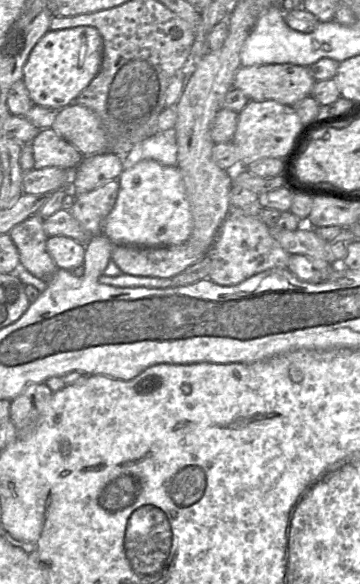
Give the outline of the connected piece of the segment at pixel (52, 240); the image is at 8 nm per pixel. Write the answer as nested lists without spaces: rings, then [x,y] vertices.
[[[61,235],[48,237],[46,243],[46,249],[56,266],[69,271],[83,265],[85,247],[84,243]]]

